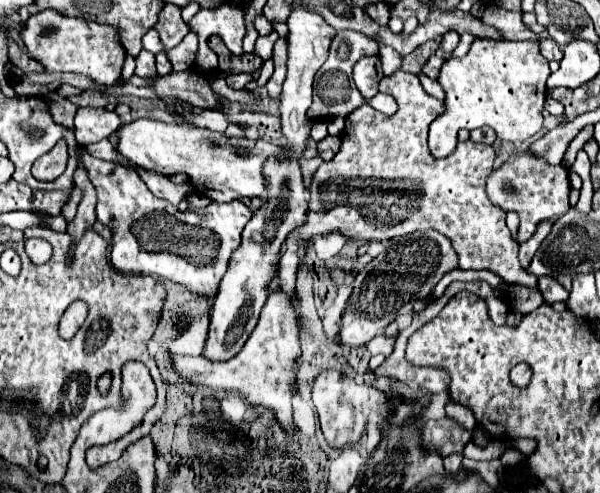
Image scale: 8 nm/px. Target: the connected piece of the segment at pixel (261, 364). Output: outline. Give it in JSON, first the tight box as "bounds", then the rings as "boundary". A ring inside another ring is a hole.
{"bounds":[169,236,301,434],"boundary":[[[293,236],[285,242],[285,252],[281,254],[279,262],[279,276],[281,276],[281,292],[277,296],[267,298],[259,324],[255,326],[253,334],[241,348],[237,356],[233,356],[227,362],[209,362],[203,360],[203,356],[193,358],[185,354],[169,352],[171,366],[177,376],[187,380],[195,386],[205,386],[215,392],[237,392],[241,394],[251,406],[265,406],[271,410],[283,428],[285,434],[293,434],[297,430],[293,420],[293,394],[297,390],[297,376],[295,376],[295,364],[301,356],[299,348],[299,330],[297,330],[297,318],[293,308],[293,294],[295,294],[295,274],[299,266],[297,256],[297,240]]]}

